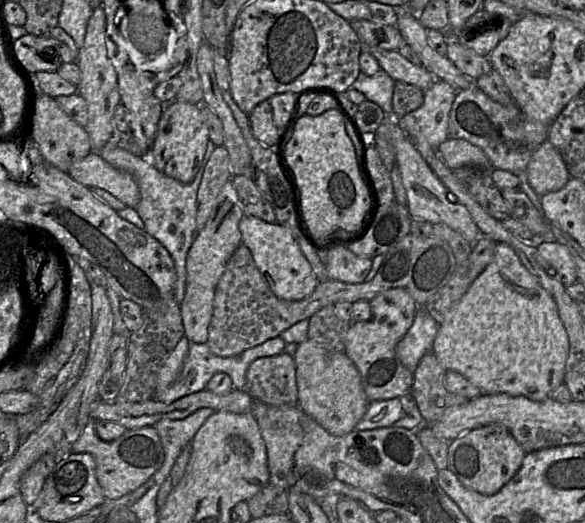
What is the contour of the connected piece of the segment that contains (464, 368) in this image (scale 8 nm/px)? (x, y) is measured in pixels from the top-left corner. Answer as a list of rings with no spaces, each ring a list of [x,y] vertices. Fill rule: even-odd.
[[[496,243],[492,261],[473,281],[460,300],[453,305],[445,320],[439,325],[433,342],[432,352],[447,371],[460,373],[478,387],[482,394],[504,393],[511,396],[523,396],[533,401],[542,401],[549,398],[551,392],[564,382],[566,375],[565,365],[569,353],[569,340],[564,325],[560,320],[556,303],[551,295],[540,285],[537,278],[526,269],[515,251],[508,244]]]

